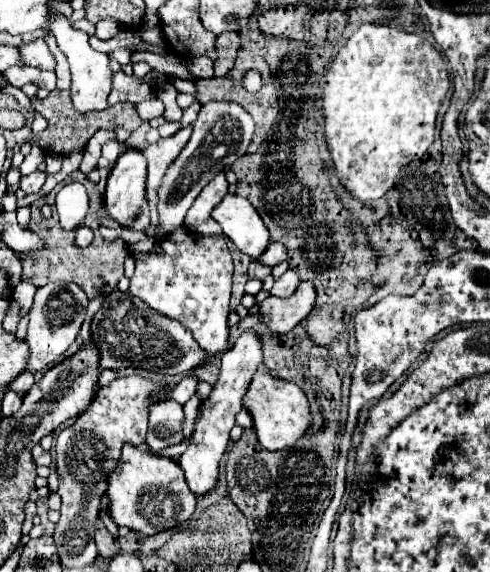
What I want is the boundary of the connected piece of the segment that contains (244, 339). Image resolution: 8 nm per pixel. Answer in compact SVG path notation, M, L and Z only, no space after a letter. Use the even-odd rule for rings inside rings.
M255 330L243 332L237 338L237 342L233 344L233 348L221 356L219 380L209 394L209 402L203 406L203 414L195 426L191 444L181 454L181 460L179 460L179 466L185 472L185 480L197 498L211 494L217 486L221 458L231 444L229 432L235 426L235 416L243 408L243 398L247 394L247 386L251 384L251 378L259 370L261 362L263 362L263 344L261 344L261 336Z

